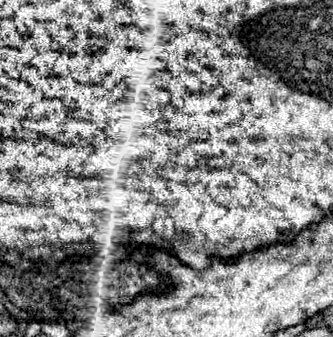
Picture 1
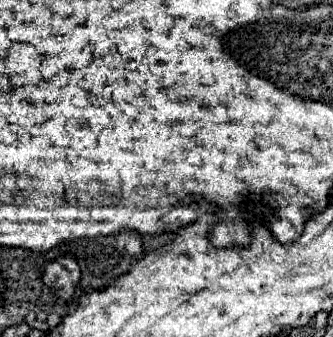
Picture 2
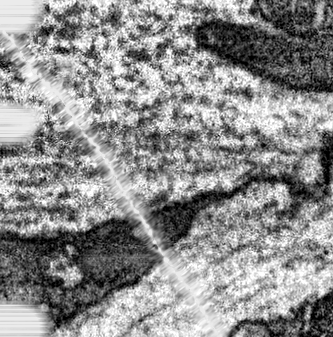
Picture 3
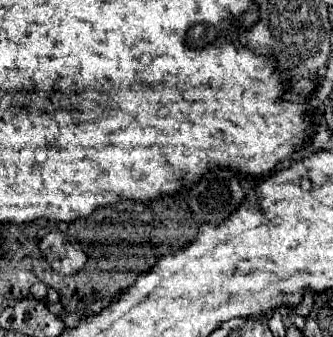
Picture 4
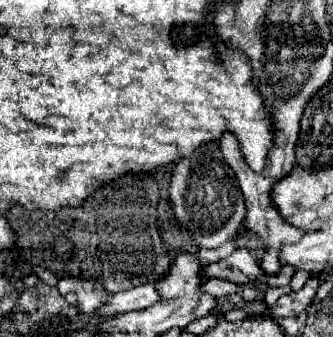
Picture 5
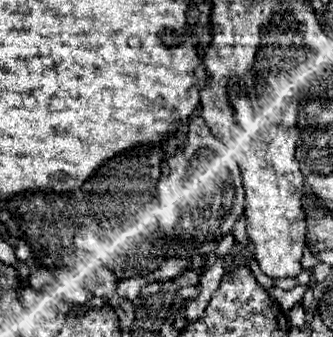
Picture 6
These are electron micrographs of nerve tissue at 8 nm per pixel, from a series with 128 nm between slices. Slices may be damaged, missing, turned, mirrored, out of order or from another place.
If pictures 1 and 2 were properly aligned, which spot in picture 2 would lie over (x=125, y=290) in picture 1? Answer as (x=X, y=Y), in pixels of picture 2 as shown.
(x=125, y=295)

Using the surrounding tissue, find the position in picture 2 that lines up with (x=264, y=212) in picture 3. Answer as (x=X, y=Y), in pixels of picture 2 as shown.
(x=266, y=215)

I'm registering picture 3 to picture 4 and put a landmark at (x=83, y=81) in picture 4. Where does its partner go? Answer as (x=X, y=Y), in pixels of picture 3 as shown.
(x=80, y=78)

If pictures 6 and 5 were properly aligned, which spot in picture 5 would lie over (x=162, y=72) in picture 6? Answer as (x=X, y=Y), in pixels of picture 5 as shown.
(x=166, y=68)

